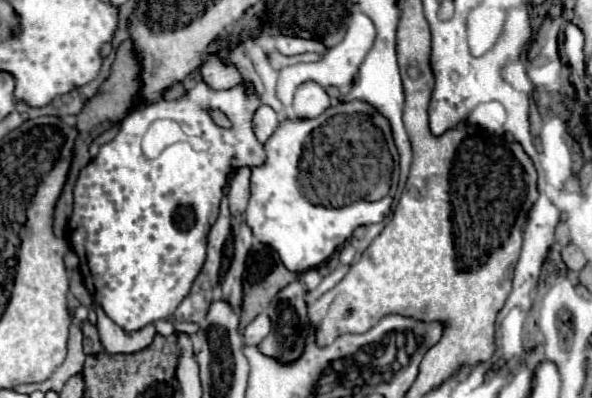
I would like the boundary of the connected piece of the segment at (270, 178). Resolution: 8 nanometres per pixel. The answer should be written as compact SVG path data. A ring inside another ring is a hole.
M363 101L339 103L337 107L329 107L317 119L281 121L277 131L265 143L267 163L251 169L251 199L243 219L251 227L253 237L263 245L271 245L279 253L283 265L289 271L303 273L325 263L333 255L333 251L341 243L345 243L359 225L381 223L391 211L393 197L387 193L389 193L393 175L399 169L397 151L393 147L391 149L383 147L383 145L395 145L393 139L389 139L389 135L391 131L389 131L387 119ZM341 145L351 145L351 151L349 151L351 155L347 157L341 155Z

